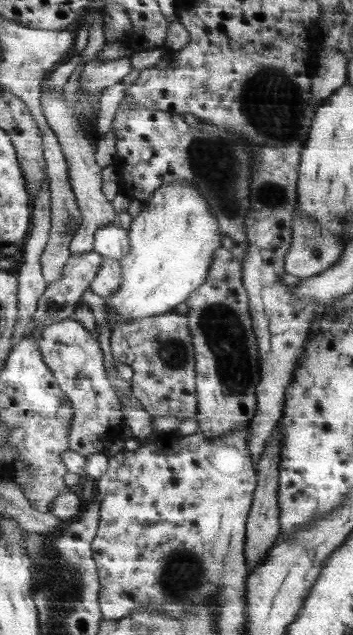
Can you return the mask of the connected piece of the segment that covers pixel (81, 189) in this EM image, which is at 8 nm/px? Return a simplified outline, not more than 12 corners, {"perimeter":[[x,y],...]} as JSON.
{"perimeter":[[46,93],[43,115],[58,134],[83,215],[72,254],[94,250],[96,232],[118,224],[103,190],[96,139],[63,96]]}

